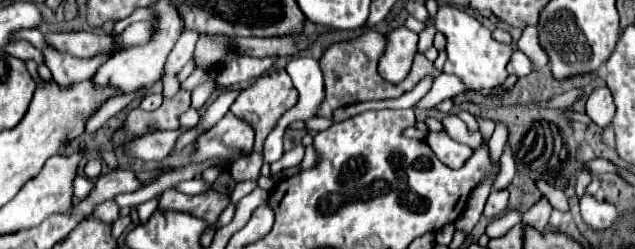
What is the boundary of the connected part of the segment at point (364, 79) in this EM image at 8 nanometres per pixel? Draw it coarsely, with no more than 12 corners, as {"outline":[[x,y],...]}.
{"outline":[[368,32],[330,46],[320,58],[326,100],[340,106],[398,98],[440,70],[416,54],[400,84],[382,80],[376,64],[384,36]]}

